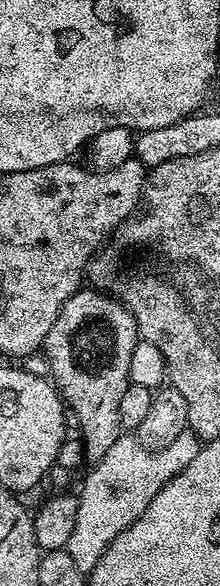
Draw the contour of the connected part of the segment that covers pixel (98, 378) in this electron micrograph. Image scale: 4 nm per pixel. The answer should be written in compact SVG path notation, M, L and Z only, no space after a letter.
M99 289L84 290L73 291L62 305L58 321L54 321L50 333L44 338L42 351L65 404L78 413L83 458L94 464L106 457L122 434L118 404L130 382L130 357L134 357L138 326L136 318L123 303Z

